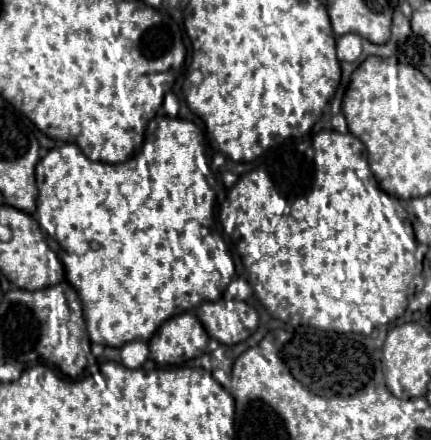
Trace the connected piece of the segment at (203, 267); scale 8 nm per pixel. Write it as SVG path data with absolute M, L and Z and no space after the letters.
M156 116L150 124L148 124L146 128L146 140L144 140L142 147L135 155L132 155L128 158L128 162L120 162L120 164L106 164L106 162L92 162L92 160L88 160L84 154L82 154L82 150L76 146L76 144L62 144L62 146L58 146L58 148L52 148L40 162L38 162L38 166L36 166L36 184L38 184L38 196L37 196L37 209L36 209L36 218L37 221L40 222L40 228L48 234L46 236L46 241L50 248L56 252L56 256L62 260L62 264L64 264L64 270L66 270L66 280L76 288L76 292L78 292L78 296L80 296L80 300L82 300L82 310L84 310L84 320L86 323L87 333L90 334L90 340L92 342L96 342L96 344L104 344L104 346L114 346L114 348L120 348L120 346L124 346L124 344L128 344L128 342L132 342L132 340L142 340L142 342L148 342L150 338L152 338L152 334L160 328L160 324L162 322L166 322L168 318L172 318L172 314L178 314L178 312L182 312L182 310L192 310L194 306L198 306L200 302L206 302L206 300L218 300L222 294L224 294L224 290L226 290L226 286L230 284L230 280L232 280L232 276L235 276L235 265L231 256L231 252L224 238L222 238L222 234L220 234L220 230L216 228L216 214L214 214L214 190L210 188L210 184L207 182L207 177L212 174L208 159L205 155L204 149L204 141L203 133L200 132L200 128L194 124L194 122L188 122L188 120L182 120L182 118L168 118L168 116Z

